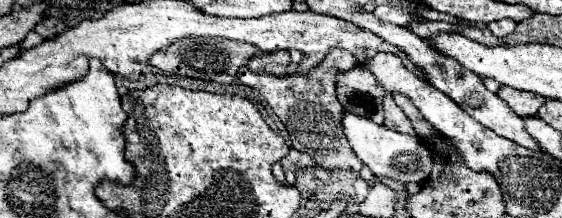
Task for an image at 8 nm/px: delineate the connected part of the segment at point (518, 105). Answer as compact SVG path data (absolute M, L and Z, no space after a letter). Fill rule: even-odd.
M502 86L498 90L498 96L518 114L518 116L532 116L538 114L538 108L546 102L544 96L536 96L532 92L524 90L514 90L510 86Z

